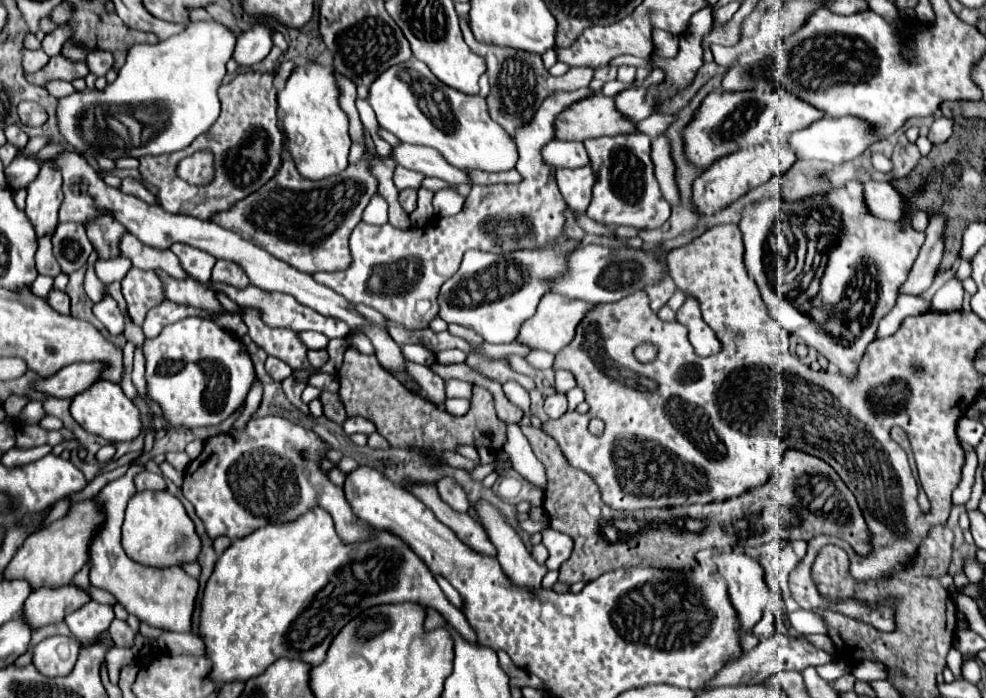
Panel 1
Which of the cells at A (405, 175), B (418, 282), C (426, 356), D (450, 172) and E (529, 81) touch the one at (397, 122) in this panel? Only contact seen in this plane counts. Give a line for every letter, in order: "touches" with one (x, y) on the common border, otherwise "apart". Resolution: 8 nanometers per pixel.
A: apart
B: touches (517, 151)
C: apart
D: touches (436, 150)
E: touches (496, 121)

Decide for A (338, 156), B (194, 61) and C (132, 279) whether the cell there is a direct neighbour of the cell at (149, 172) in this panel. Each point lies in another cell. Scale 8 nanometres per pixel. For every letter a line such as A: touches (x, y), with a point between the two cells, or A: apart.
A: touches (278, 120)
B: touches (199, 134)
C: apart

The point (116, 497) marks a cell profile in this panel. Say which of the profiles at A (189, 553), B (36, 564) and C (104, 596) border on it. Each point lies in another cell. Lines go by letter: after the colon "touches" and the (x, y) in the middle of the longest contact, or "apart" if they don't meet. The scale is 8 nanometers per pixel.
A: touches (126, 551)
B: touches (100, 510)
C: touches (105, 589)

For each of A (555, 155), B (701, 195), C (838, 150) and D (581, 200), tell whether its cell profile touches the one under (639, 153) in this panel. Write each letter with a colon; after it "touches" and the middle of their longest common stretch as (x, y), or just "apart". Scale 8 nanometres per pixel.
A: touches (586, 153)
B: apart
C: apart
D: touches (592, 186)

